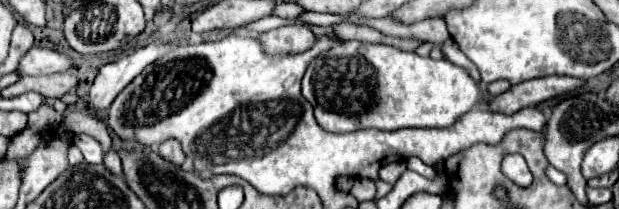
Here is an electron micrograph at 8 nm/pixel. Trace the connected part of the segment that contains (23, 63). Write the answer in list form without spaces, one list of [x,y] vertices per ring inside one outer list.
[[[32,46],[20,60],[16,74],[18,76],[44,76],[44,74],[54,74],[54,72],[66,72],[70,68],[72,68],[72,62],[68,56],[52,52],[48,48]]]

